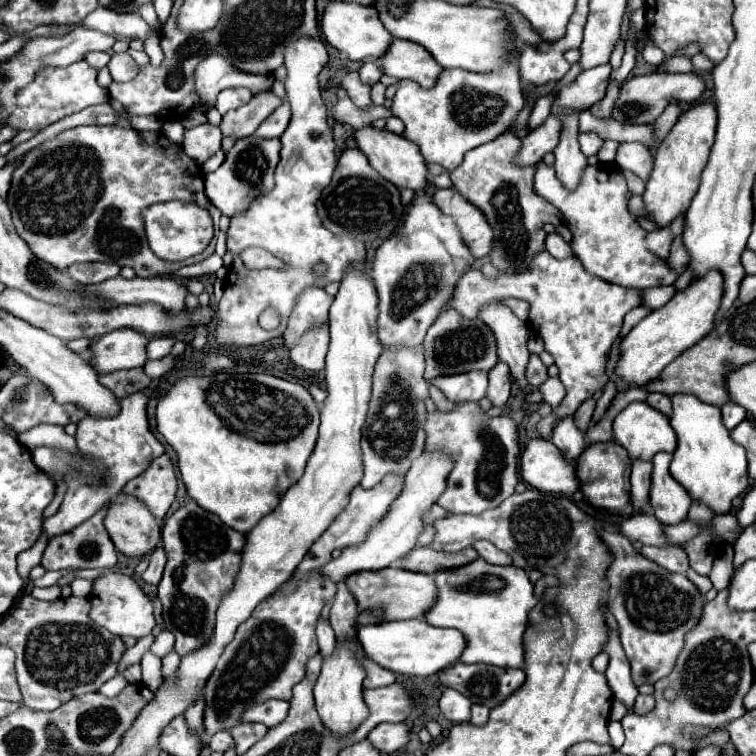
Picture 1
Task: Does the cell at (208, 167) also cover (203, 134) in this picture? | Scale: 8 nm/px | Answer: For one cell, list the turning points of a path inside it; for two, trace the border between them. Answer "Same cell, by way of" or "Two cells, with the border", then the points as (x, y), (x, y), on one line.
Two cells, with the border (201, 166), (210, 157), (212, 157), (212, 155), (215, 155), (219, 150), (221, 150)

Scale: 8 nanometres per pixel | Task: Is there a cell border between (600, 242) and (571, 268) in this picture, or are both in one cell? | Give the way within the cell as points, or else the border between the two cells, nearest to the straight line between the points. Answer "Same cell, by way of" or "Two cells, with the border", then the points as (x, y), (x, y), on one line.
Two cells, with the border (573, 254), (585, 265), (586, 271), (596, 275), (596, 277), (601, 277), (604, 281), (609, 281), (616, 285), (623, 285), (624, 287), (640, 291)

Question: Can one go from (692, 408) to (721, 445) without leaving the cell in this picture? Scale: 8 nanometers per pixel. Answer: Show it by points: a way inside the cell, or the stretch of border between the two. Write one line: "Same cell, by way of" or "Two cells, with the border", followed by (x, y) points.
Same cell, by way of (705, 428)

